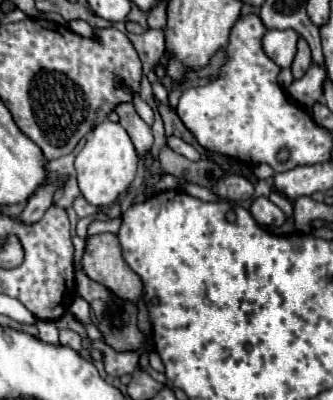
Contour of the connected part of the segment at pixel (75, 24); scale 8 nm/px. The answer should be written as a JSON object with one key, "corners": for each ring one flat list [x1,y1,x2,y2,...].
{"corners":[[83,20,69,21,68,28,84,37,93,37,95,35,93,28]]}

